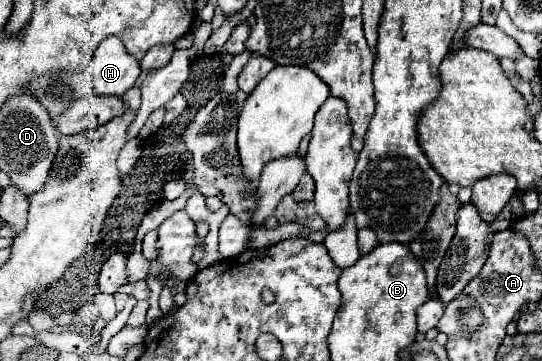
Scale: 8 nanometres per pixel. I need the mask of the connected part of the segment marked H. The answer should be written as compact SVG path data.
M109 37L99 45L93 61L83 71L83 77L80 80L78 77L77 83L73 82L73 77L69 77L69 83L75 93L121 97L135 85L139 73L139 63L129 53L125 53L121 41L117 37Z

